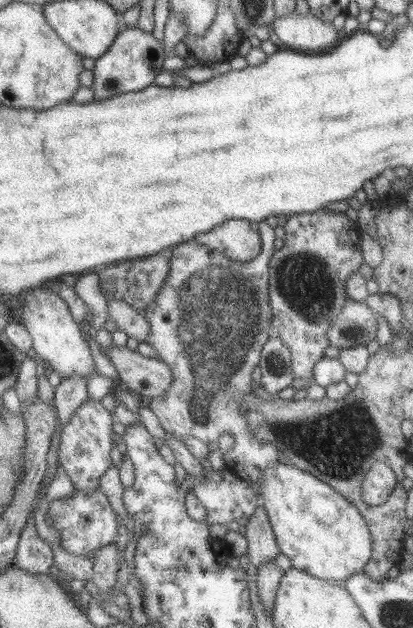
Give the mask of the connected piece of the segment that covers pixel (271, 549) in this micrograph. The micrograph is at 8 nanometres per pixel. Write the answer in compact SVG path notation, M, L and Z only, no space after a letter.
M260 504L247 518L244 537L247 541L245 555L252 567L257 568L262 564L276 562L276 557L282 554L271 530L266 512Z

